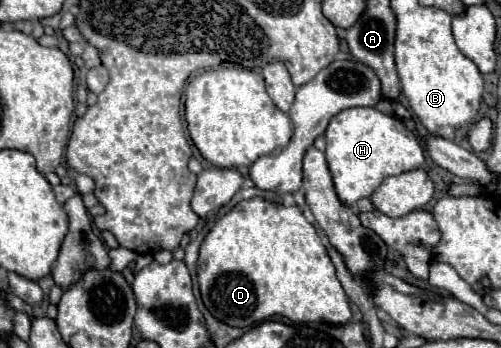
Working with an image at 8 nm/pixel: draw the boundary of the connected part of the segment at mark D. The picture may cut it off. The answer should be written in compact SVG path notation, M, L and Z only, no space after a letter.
M251 198L251 200L243 200L239 202L231 212L227 212L225 216L221 216L215 226L211 228L211 232L205 236L203 240L203 246L201 246L201 252L199 252L199 272L197 272L197 278L199 278L199 290L201 290L201 300L205 304L205 308L223 324L227 326L237 326L237 328L251 328L251 326L257 326L261 324L263 320L271 318L271 316L285 316L289 318L291 322L331 322L335 326L343 326L351 320L351 310L349 310L349 298L345 294L345 290L341 288L341 282L337 280L335 276L335 266L331 264L329 260L329 254L327 254L327 248L325 248L325 242L321 238L321 234L315 230L313 224L309 224L305 220L305 216L301 214L301 210L297 206L283 206L283 204L273 204L273 202L267 202L263 198Z

